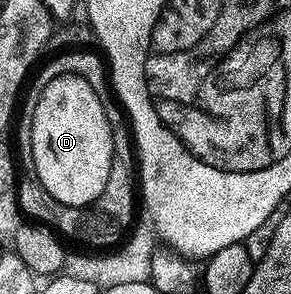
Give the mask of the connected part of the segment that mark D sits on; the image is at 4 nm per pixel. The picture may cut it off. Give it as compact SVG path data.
M68 76L57 83L48 83L48 91L42 91L40 96L42 101L38 108L36 133L32 142L32 167L38 173L38 177L44 178L44 183L48 183L48 191L52 195L56 195L56 199L64 199L64 203L81 203L82 206L89 207L102 193L102 189L106 189L106 181L112 172L112 130L110 129L110 121L106 121L106 113L101 111L98 97L93 95L90 85L83 77Z

